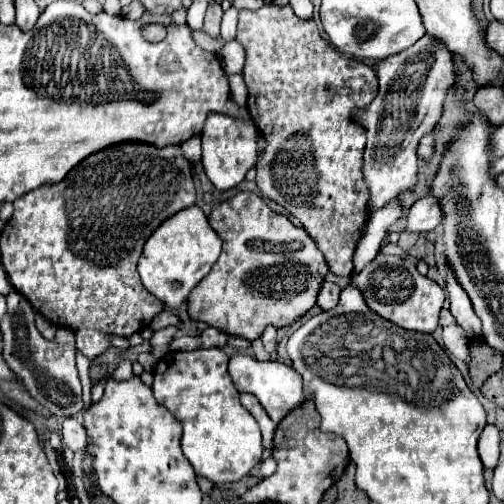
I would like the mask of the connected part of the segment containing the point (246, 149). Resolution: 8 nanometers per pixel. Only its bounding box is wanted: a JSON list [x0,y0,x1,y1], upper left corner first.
[201,113,259,191]

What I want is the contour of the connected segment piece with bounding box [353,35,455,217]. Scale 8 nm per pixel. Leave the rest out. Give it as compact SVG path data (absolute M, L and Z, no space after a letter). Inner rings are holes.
M423 35L409 49L383 59L379 67L375 69L375 73L379 79L377 99L373 99L373 103L367 109L353 113L353 117L367 127L367 147L365 147L365 159L363 159L363 175L369 187L367 217L383 209L391 199L399 199L405 193L411 193L415 189L417 185L417 143L425 133L433 131L441 115L445 93L455 81L453 55L441 43L433 41L433 37L429 39L429 35Z

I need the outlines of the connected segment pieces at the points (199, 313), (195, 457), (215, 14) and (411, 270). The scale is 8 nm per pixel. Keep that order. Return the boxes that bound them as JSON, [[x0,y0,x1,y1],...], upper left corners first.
[[187,191,329,341],[153,349,263,485],[203,3,223,37],[353,255,445,333]]

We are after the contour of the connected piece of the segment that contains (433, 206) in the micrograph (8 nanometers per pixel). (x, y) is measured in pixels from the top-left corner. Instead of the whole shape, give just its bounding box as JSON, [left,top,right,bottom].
[405,195,441,233]

